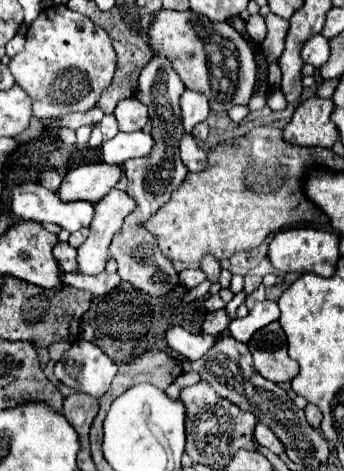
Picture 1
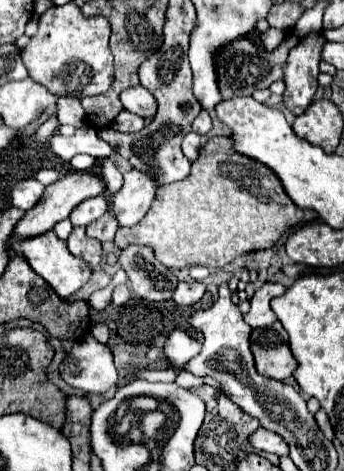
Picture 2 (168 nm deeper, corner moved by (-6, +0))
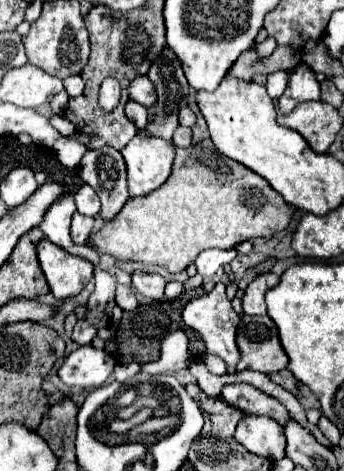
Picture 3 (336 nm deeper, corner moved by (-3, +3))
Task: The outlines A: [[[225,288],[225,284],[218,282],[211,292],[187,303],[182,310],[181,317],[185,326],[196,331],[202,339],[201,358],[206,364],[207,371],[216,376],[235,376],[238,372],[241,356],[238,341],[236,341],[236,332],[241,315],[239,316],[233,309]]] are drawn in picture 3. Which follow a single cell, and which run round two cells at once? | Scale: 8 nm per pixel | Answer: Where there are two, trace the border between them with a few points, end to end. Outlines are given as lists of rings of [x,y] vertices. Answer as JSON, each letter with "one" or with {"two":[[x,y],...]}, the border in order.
{"A":{"two":[[203,359],[208,356],[217,356],[225,365],[225,374]]}}

